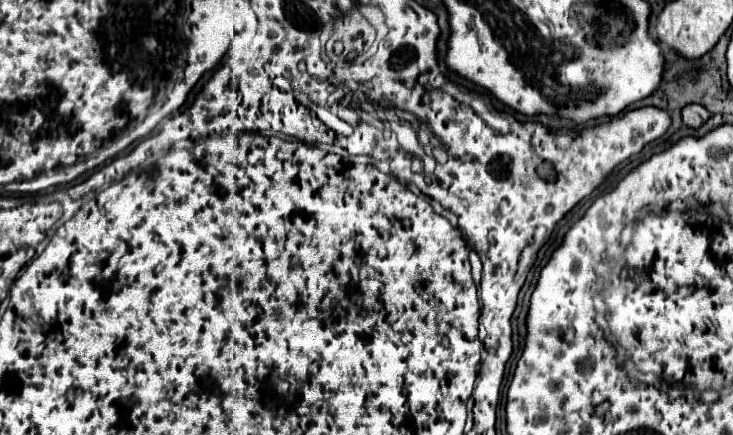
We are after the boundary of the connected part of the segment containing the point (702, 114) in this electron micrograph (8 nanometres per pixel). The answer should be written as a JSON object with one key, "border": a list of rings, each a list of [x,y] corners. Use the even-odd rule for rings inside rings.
{"border":[[[687,105],[683,109],[683,123],[691,129],[699,129],[709,117],[711,113],[703,105]]]}

